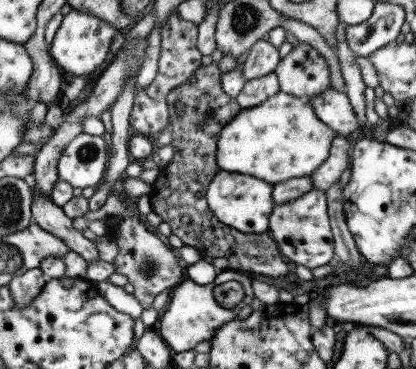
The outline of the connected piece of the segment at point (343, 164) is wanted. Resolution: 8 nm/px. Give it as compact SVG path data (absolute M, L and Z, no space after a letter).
M336 136L331 142L328 157L310 174L313 189L327 190L339 178L345 168L349 168L349 143L345 137Z

